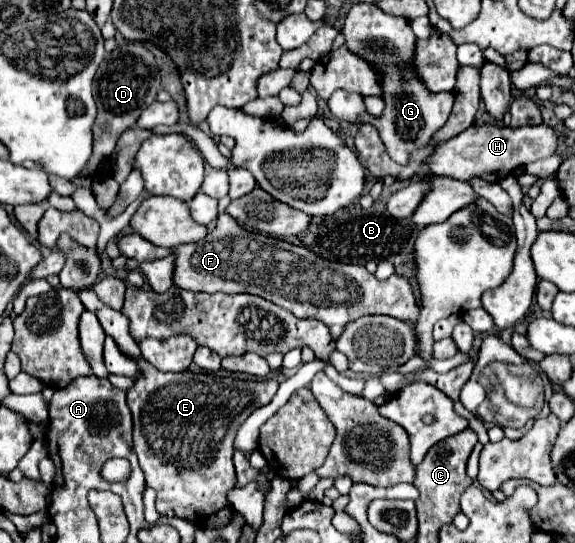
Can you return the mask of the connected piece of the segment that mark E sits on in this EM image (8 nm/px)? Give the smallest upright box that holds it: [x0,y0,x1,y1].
[78,289,280,527]

